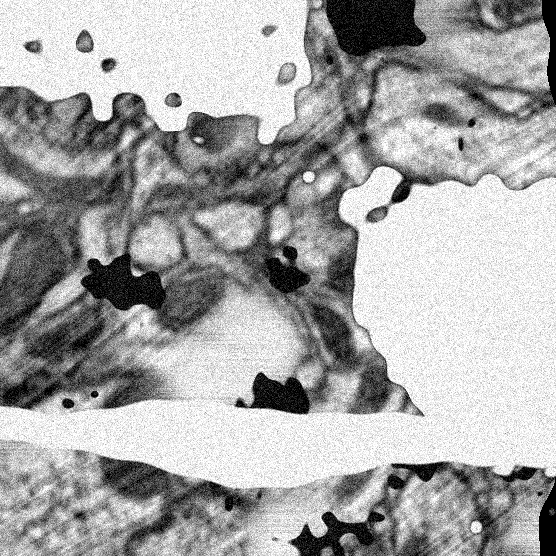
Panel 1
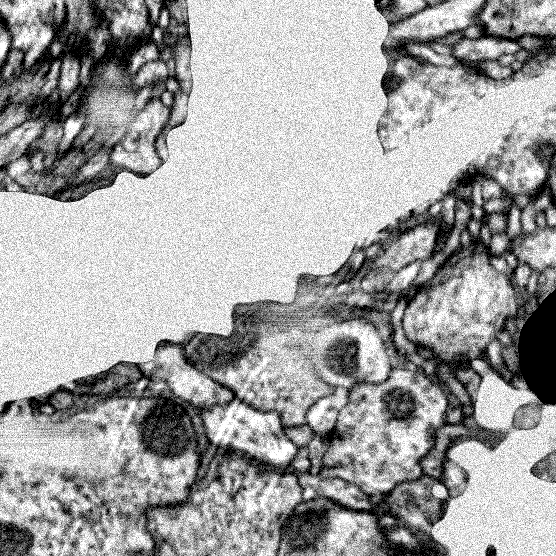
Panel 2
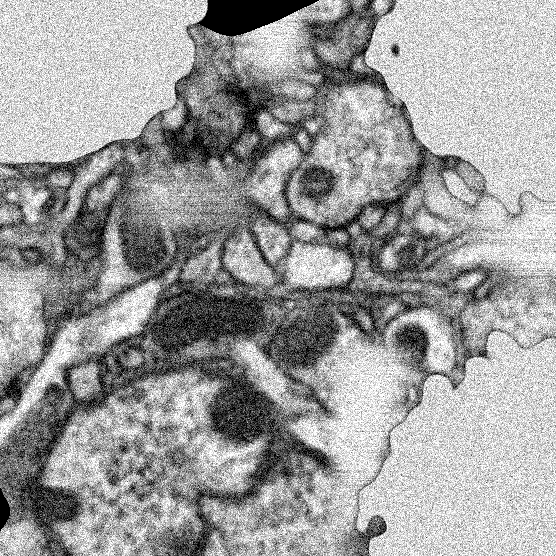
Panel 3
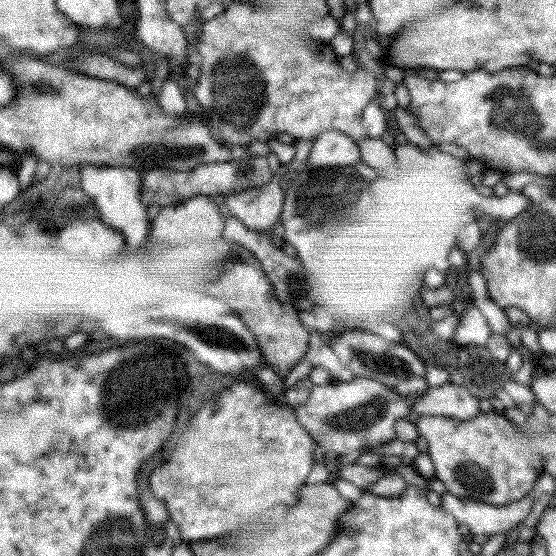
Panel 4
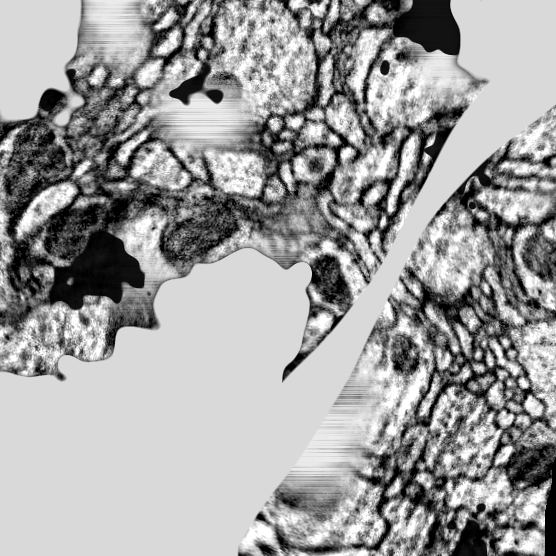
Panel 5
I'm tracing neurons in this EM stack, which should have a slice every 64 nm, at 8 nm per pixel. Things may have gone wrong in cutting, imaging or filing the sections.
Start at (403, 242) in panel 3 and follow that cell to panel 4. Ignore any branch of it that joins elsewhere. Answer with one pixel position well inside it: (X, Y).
(330, 149)

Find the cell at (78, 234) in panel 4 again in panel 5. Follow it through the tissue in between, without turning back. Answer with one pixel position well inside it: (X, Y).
(56, 197)

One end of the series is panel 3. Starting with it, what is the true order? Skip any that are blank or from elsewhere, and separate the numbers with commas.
3, 2, 5, 1, 4

